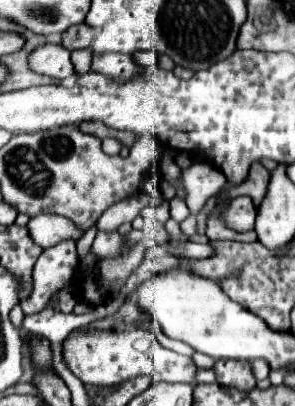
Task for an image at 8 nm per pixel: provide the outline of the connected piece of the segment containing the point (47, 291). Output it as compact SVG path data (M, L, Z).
M65 240L63 244L45 248L33 268L33 292L21 304L25 314L41 312L47 300L73 282L75 268L77 268L77 248L73 240Z

